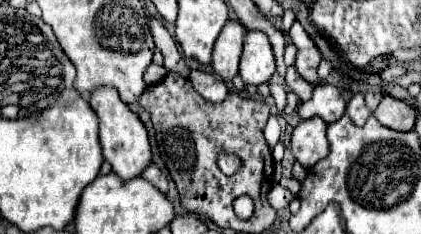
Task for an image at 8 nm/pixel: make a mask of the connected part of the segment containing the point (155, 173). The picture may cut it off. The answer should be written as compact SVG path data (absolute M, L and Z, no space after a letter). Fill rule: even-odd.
M149 163L147 169L141 173L141 177L151 181L161 193L167 193L167 177L161 173L161 169L155 163Z

